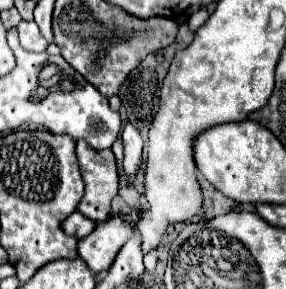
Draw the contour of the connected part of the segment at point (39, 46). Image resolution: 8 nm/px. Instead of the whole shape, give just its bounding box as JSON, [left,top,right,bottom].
[20,22,48,52]

